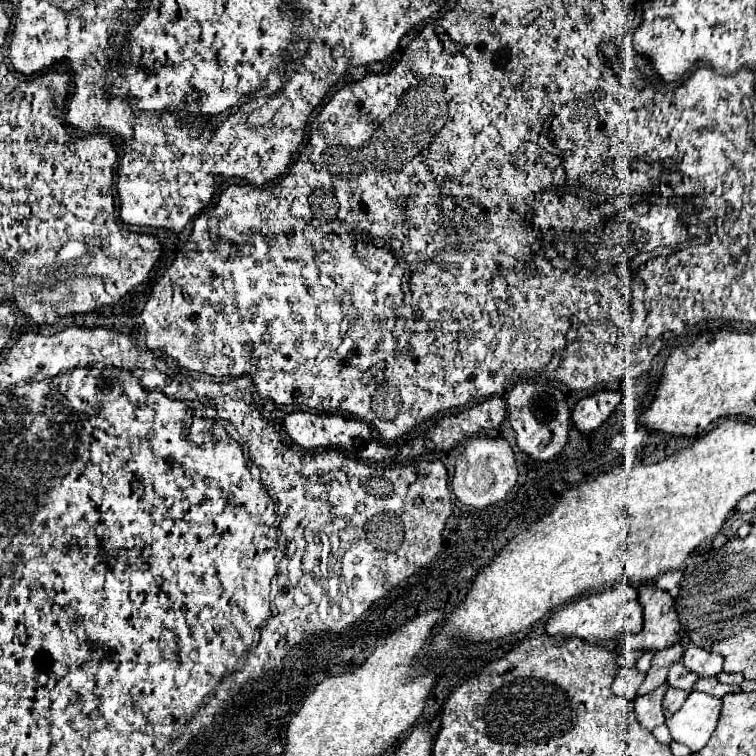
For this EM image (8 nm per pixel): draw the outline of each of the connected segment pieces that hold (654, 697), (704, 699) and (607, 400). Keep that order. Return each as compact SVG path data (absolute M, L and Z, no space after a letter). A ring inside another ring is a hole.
M669 684L659 686L657 690L653 690L651 694L639 696L635 698L635 710L637 710L637 718L639 724L647 730L653 730L657 724L665 722L663 710L661 710L661 702L663 702L663 694L669 690Z
M691 692L681 710L667 718L671 736L687 744L693 752L699 752L711 734L715 732L715 722L719 722L721 700L707 696L703 692Z
M607 390L581 398L571 414L577 430L585 434L597 430L611 416L611 412L619 406L619 402L621 402L621 394L607 392Z

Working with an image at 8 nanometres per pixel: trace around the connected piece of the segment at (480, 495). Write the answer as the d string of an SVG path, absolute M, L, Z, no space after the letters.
M471 438L465 442L463 454L455 462L455 473L451 480L452 491L465 505L487 508L501 502L517 482L517 464L513 450L505 438Z

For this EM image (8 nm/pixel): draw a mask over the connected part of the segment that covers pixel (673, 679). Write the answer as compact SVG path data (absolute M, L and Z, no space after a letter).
M675 662L669 670L669 676L667 676L667 682L673 688L681 688L681 690L687 690L687 692L693 688L695 680L697 680L697 676L691 670L687 670L681 662Z

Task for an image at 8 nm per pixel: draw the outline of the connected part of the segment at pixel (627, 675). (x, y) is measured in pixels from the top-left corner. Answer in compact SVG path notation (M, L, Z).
M619 668L615 682L613 682L613 692L621 698L633 700L637 696L637 688L645 680L645 674L639 672L637 668Z

